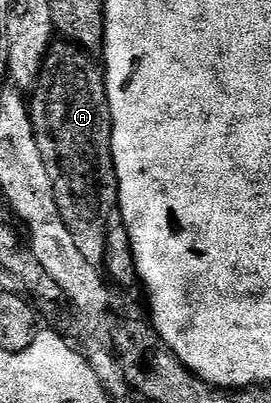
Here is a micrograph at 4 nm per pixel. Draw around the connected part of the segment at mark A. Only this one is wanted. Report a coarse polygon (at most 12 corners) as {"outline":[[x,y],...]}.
{"outline":[[59,39],[29,97],[65,227],[102,266],[119,204],[107,78]]}

